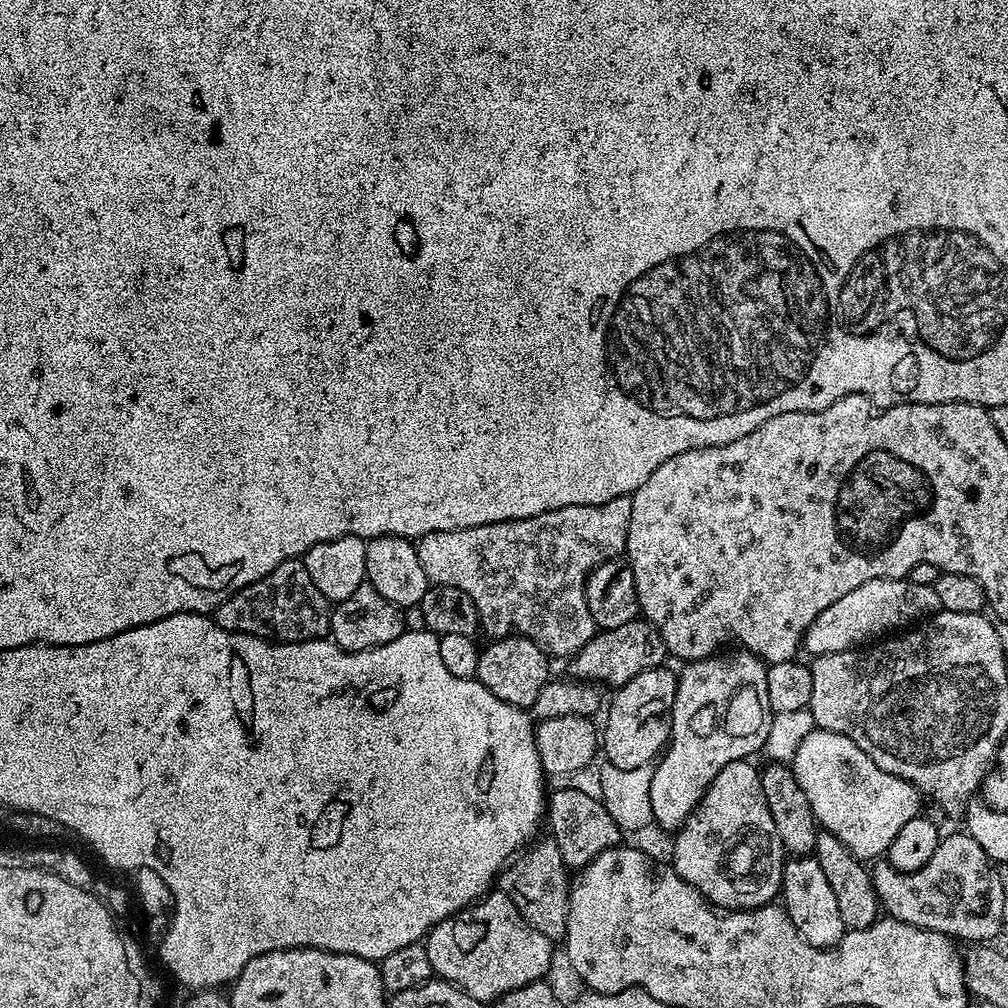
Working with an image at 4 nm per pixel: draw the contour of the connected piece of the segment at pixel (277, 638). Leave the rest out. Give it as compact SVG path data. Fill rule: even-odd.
M303 559L287 560L270 574L258 578L250 586L228 596L214 610L214 619L222 630L241 632L271 640L278 644L293 644L327 637L330 632L330 602L314 586L306 574Z

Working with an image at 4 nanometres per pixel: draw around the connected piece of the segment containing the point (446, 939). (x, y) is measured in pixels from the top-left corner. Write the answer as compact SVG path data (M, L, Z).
M492 890L487 896L481 896L475 904L460 909L450 918L433 926L426 937L426 947L430 954L430 966L439 979L455 984L457 988L470 994L470 998L481 1002L495 1002L501 996L532 984L535 980L544 980L548 967L552 964L554 944L524 921L522 914L518 914L518 906L510 902L506 893Z

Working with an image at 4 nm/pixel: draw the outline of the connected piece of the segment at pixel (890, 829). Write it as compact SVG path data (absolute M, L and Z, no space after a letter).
M816 728L806 734L790 767L798 778L798 786L802 786L802 791L806 793L806 802L810 802L810 810L816 816L817 825L823 831L838 837L858 859L865 862L883 857L890 842L894 842L894 837L898 835L898 830L902 830L902 826L906 826L906 822L910 822L915 816L921 815L922 794L913 784L879 768L853 740L837 732Z

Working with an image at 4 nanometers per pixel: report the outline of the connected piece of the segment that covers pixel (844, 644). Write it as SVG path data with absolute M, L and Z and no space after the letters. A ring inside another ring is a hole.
M874 578L870 582L862 582L862 586L850 590L850 594L842 594L838 602L826 606L826 610L822 610L822 614L818 614L818 618L814 618L812 625L804 631L802 648L812 658L838 654L907 629L939 611L938 594L934 594L932 586L918 586L918 582L910 582L907 578Z

